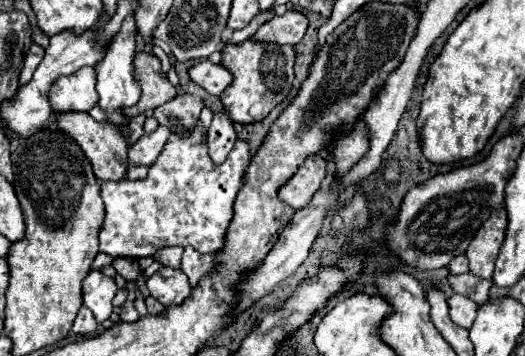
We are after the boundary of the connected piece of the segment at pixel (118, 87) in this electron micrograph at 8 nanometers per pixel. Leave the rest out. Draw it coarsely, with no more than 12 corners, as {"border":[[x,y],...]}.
{"border":[[126,19],[96,65],[100,109],[118,111],[140,99],[136,25]]}

